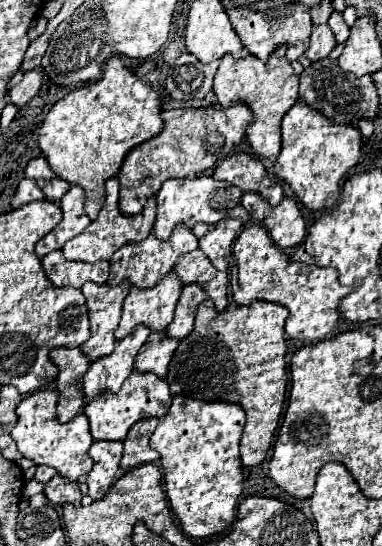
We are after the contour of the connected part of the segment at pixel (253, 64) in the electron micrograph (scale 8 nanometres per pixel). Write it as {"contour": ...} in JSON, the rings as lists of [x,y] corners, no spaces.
{"contour":[[[276,47],[268,61],[260,61],[254,55],[244,55],[240,59],[224,55],[214,77],[214,93],[222,107],[228,107],[230,101],[244,101],[252,109],[254,119],[248,125],[246,137],[252,151],[262,157],[276,157],[280,153],[280,121],[298,101],[298,75],[286,61],[284,53],[286,47]]]}

